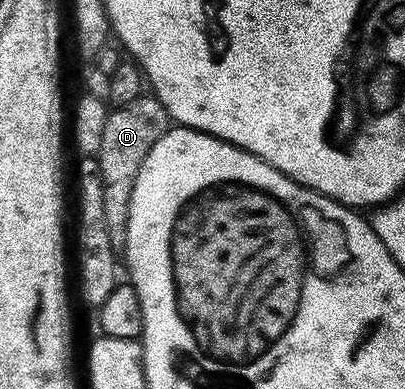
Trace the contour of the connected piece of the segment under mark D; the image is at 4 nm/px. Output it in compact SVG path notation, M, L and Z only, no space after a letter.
M143 95L132 103L111 108L106 114L104 135L100 138L100 147L96 154L98 174L102 177L104 191L104 223L110 232L112 243L116 247L125 246L128 215L132 191L136 187L136 175L156 139L171 128L172 118L161 101L153 95Z

